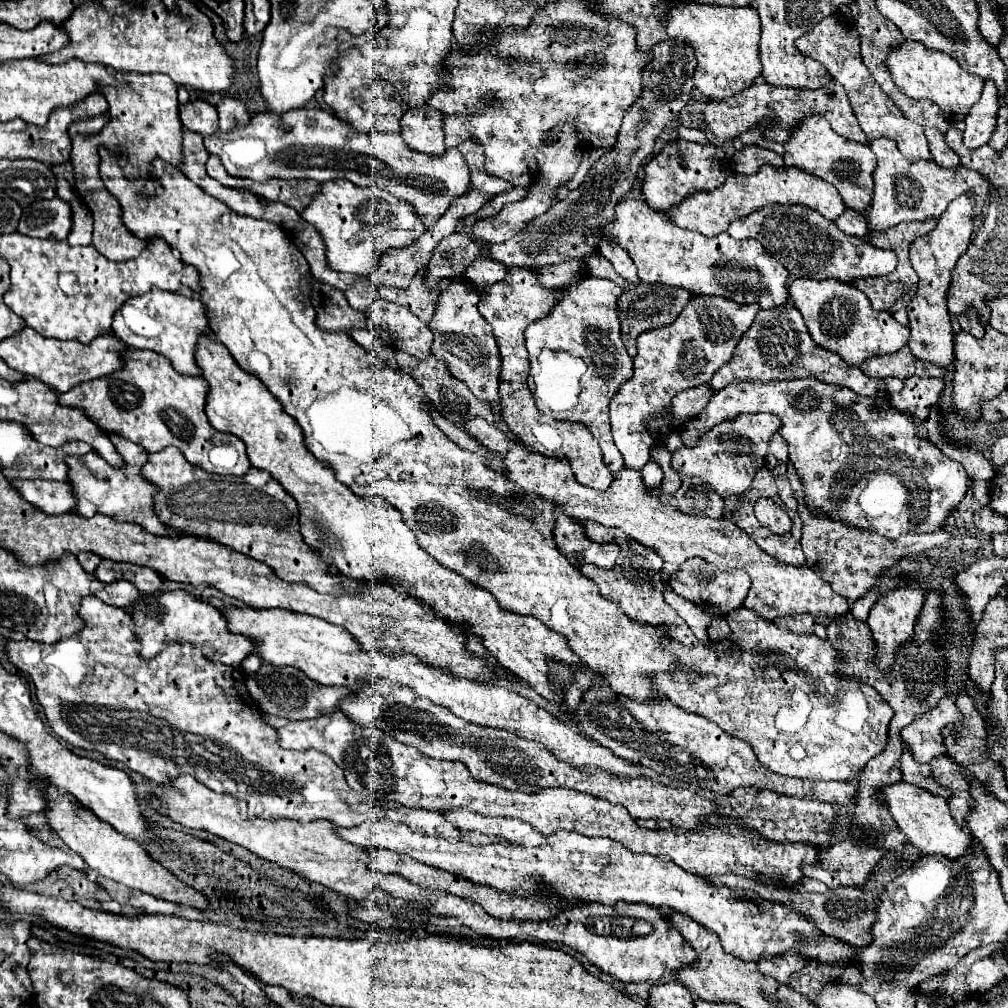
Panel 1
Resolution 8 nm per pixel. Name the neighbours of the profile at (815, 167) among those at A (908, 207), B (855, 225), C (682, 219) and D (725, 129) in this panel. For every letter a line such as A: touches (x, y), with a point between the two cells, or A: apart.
A: touches (871, 176)
B: touches (854, 210)
C: touches (823, 180)
D: touches (831, 128)

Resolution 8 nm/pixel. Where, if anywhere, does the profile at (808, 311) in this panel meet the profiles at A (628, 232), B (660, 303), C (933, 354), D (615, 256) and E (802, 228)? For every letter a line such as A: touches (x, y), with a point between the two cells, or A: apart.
A: touches (788, 293)
B: apart
C: touches (909, 335)
D: apart
E: touches (826, 278)

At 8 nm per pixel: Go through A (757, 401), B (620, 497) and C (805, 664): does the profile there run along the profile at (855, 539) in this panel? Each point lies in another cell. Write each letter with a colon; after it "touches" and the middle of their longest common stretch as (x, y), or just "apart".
A: touches (901, 534)
B: touches (828, 583)
C: apart

